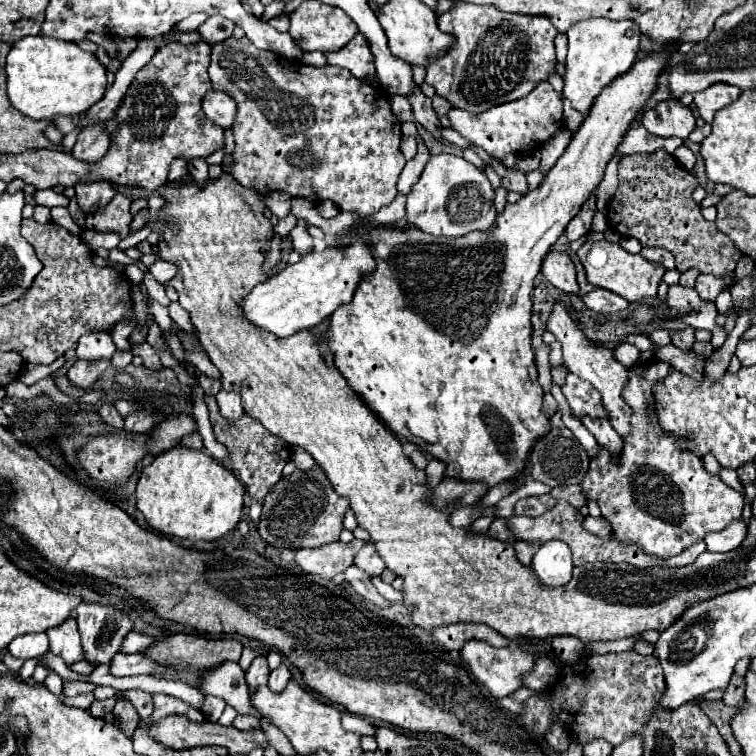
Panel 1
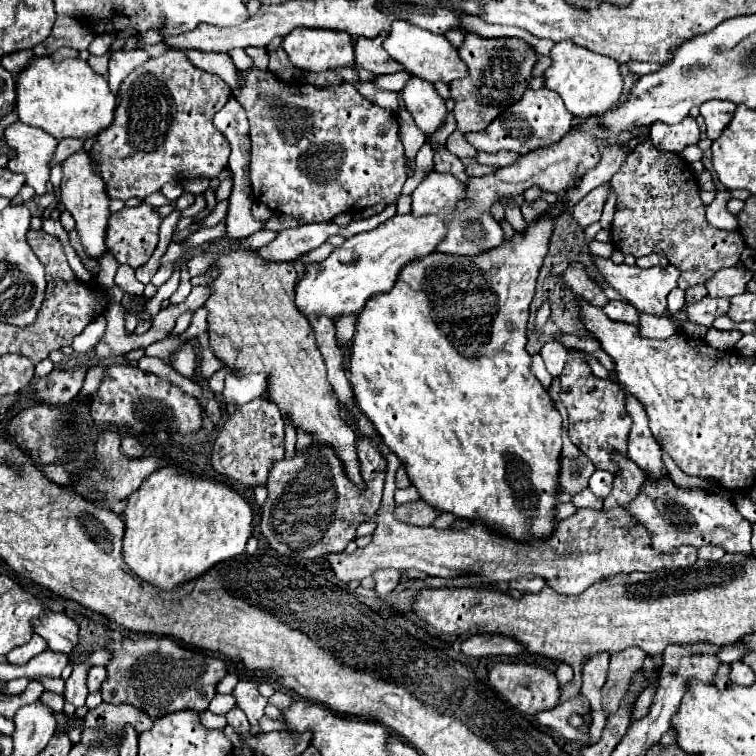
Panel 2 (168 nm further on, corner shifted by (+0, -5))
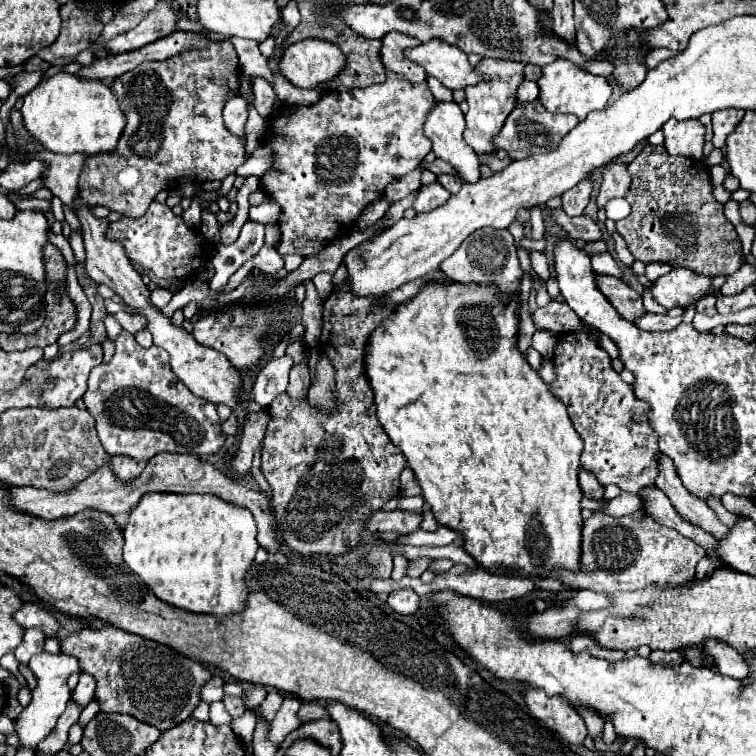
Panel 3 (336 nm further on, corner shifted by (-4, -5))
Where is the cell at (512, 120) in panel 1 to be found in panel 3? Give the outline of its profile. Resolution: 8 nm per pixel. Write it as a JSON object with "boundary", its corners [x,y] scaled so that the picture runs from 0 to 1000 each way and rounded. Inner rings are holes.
{"boundary":[[[708,131],[702,136],[684,136],[679,149],[673,149],[673,157],[668,160],[668,168],[663,171],[657,184],[652,184],[652,194],[668,197],[676,210],[692,210],[705,202],[724,202],[724,200],[734,197],[739,192],[742,181],[747,176],[753,176],[763,163],[766,163],[766,157],[761,152],[745,152],[745,149],[731,152],[731,149],[721,147],[721,142],[716,142],[713,131]]]}

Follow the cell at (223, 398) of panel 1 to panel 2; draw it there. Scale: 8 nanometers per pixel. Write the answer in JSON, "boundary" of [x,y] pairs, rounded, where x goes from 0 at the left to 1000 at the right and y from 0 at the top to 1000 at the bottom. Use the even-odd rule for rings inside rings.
{"boundary":[[[300,493],[295,525],[300,533],[321,536],[321,533],[335,530],[345,520],[353,520],[353,512],[356,512],[356,504],[353,504],[353,496],[348,496],[348,493],[324,496],[324,499],[313,499],[308,493]]]}

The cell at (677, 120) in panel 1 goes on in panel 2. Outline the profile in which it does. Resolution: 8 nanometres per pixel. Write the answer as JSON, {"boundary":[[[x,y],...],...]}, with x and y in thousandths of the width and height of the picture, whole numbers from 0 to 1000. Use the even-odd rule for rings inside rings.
{"boundary":[[[906,155],[896,165],[864,163],[864,168],[861,168],[861,187],[872,200],[901,202],[909,192],[922,192],[925,179],[927,179],[927,173],[917,155]]]}

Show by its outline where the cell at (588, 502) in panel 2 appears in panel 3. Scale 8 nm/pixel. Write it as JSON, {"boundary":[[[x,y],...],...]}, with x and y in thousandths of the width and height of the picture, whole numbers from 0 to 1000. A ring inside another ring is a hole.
{"boundary":[[[821,652],[819,657],[813,657],[813,660],[806,660],[806,663],[800,663],[800,668],[798,668],[798,679],[800,681],[808,681],[808,684],[821,684],[821,681],[832,681],[832,679],[840,679],[840,676],[845,676],[845,673],[851,673],[851,665],[848,665],[848,660],[845,660],[845,655],[832,655],[832,652]]]}

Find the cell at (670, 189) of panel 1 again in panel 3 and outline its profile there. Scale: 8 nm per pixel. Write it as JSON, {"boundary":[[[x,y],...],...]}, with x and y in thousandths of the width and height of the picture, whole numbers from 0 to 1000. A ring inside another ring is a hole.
{"boundary":[[[856,189],[845,200],[845,205],[829,218],[829,226],[837,237],[835,250],[827,258],[827,263],[835,271],[835,284],[816,292],[816,308],[827,316],[835,337],[843,345],[851,348],[880,345],[888,348],[890,353],[906,353],[925,364],[938,364],[938,366],[970,364],[980,353],[983,343],[980,319],[975,313],[972,300],[956,284],[956,271],[943,261],[938,224],[930,213],[890,208],[880,200],[880,194],[866,194]]]}

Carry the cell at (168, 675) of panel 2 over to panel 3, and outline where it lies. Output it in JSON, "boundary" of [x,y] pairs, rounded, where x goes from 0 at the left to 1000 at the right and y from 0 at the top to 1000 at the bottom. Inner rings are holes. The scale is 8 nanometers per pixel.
{"boundary":[[[155,829],[107,832],[104,837],[94,837],[81,848],[81,861],[102,869],[107,888],[120,890],[128,898],[126,925],[131,927],[134,940],[168,943],[213,967],[226,964],[255,946],[266,927],[266,911],[279,898],[279,890],[269,877],[239,866],[221,853]]]}

